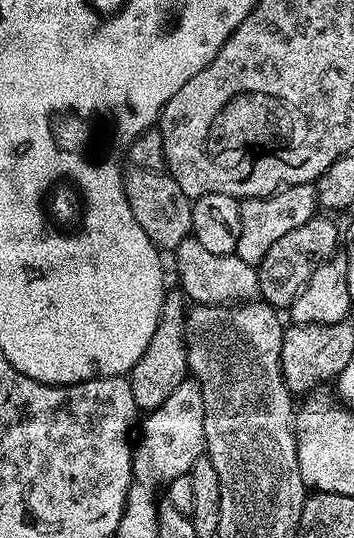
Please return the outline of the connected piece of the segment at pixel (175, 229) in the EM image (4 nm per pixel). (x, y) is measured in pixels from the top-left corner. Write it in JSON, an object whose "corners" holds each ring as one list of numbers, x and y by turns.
{"corners":[[132,167,124,175,124,196,128,202,128,211,134,213,137,227,150,237,150,241,161,252,172,253,182,240,192,233,192,204,172,176,158,171,147,171,141,167]]}

